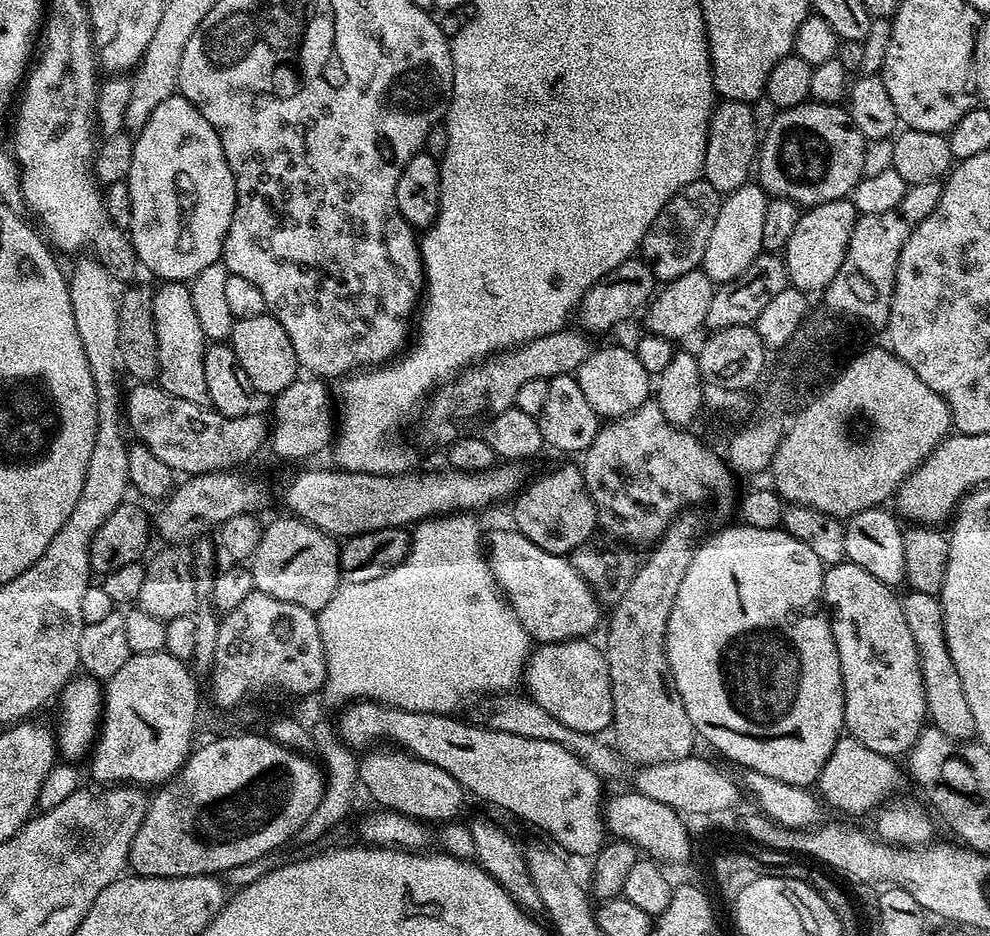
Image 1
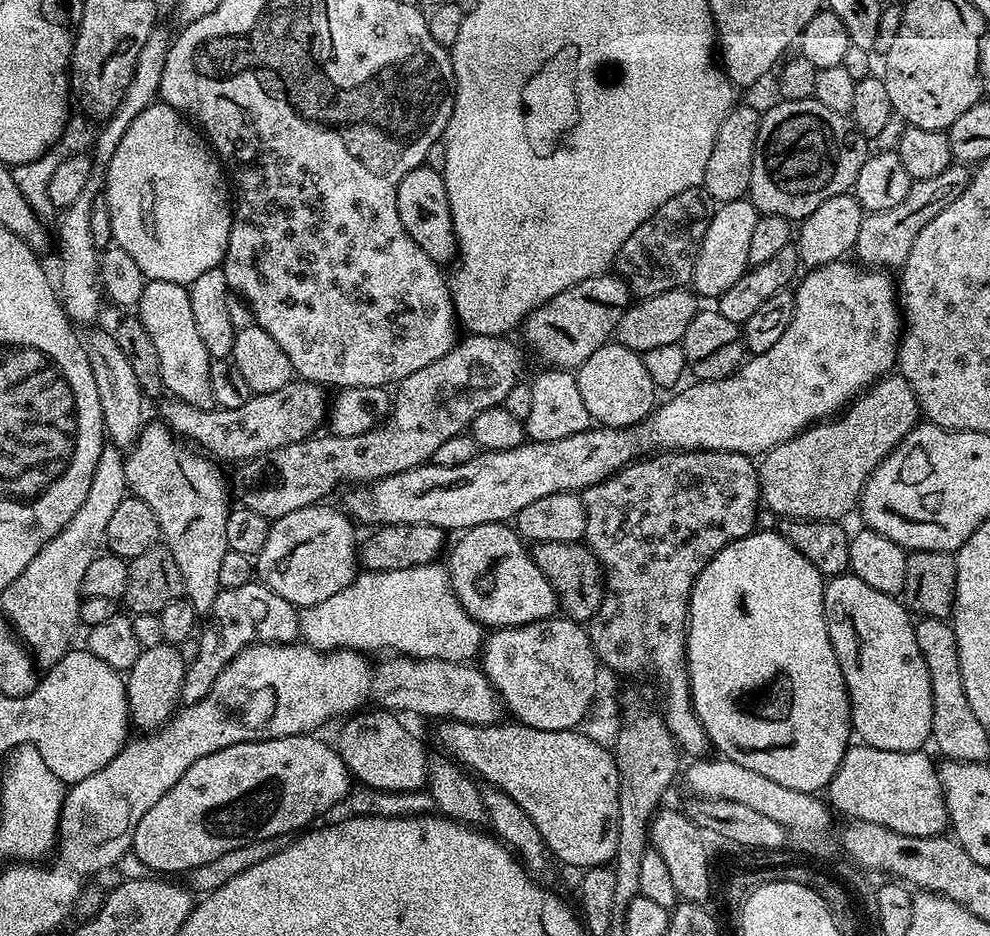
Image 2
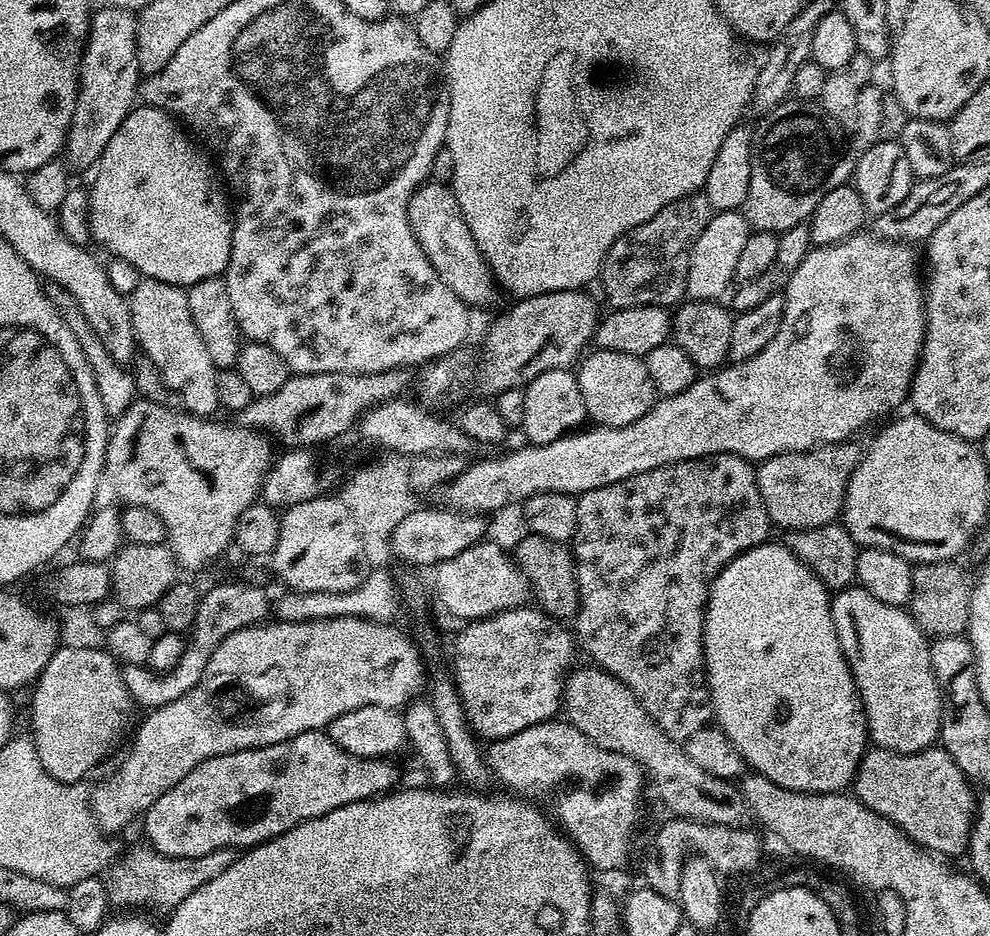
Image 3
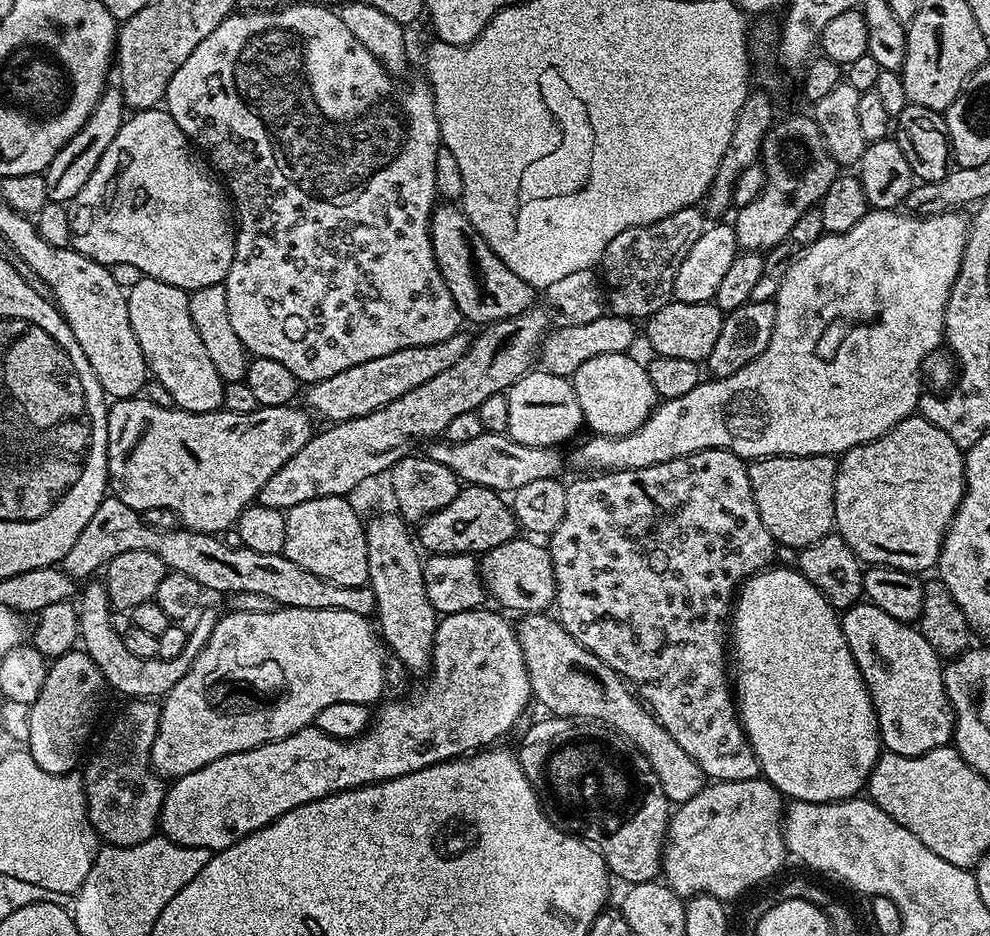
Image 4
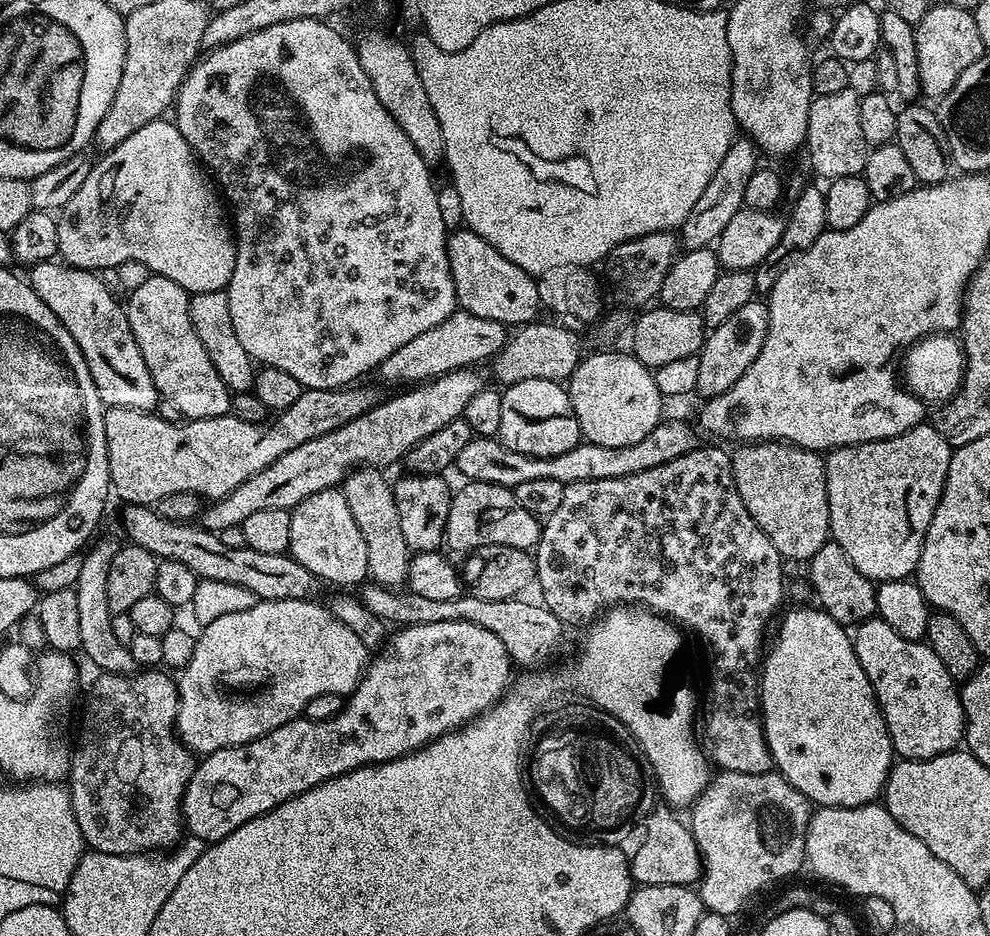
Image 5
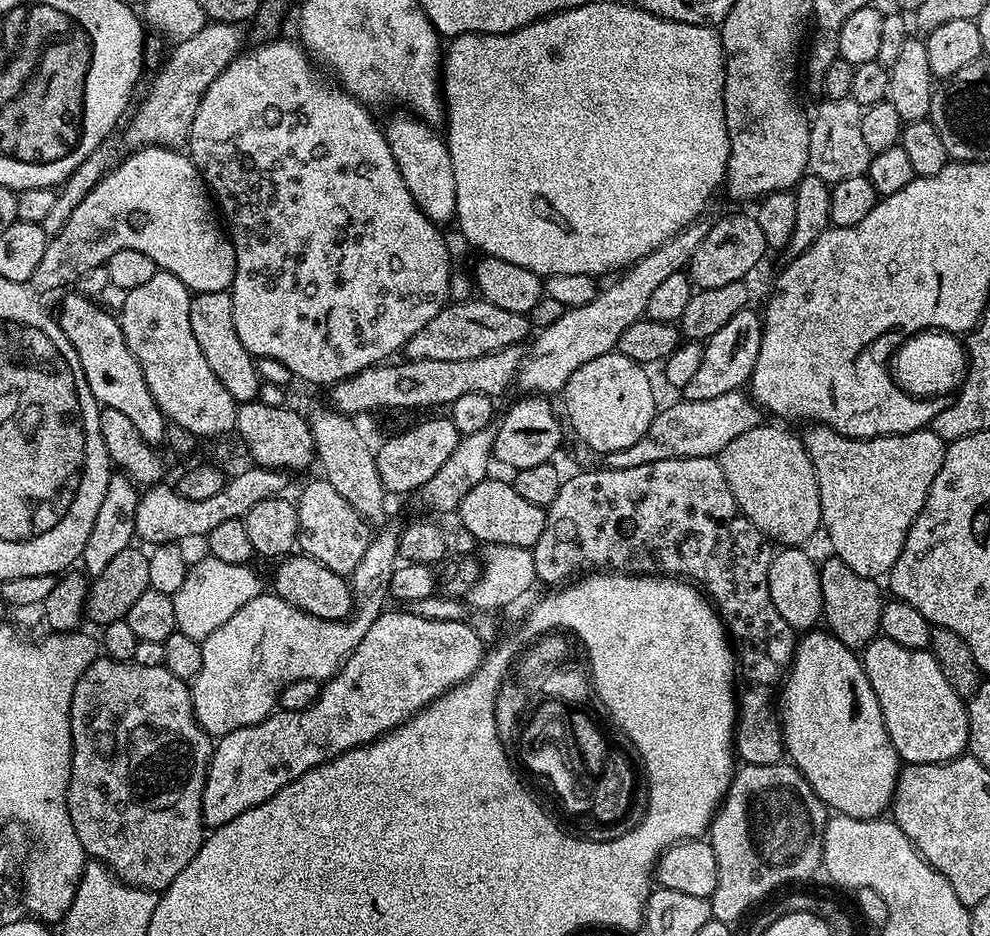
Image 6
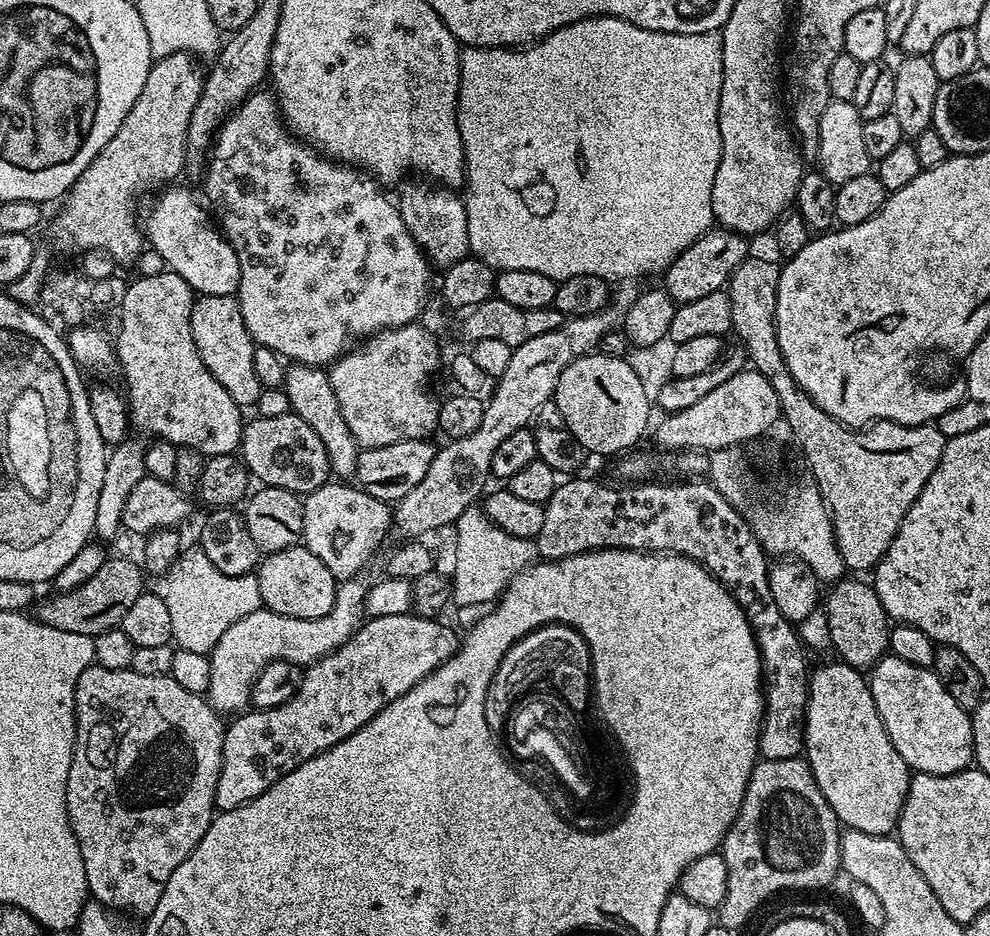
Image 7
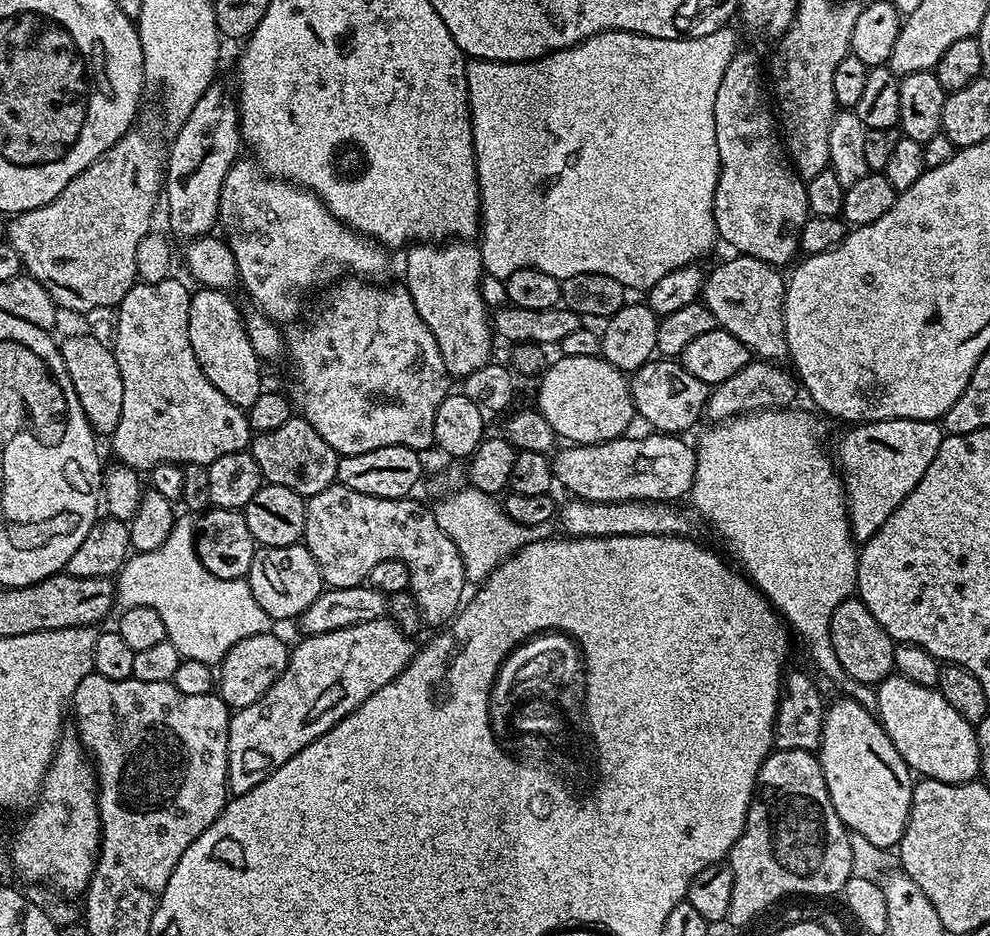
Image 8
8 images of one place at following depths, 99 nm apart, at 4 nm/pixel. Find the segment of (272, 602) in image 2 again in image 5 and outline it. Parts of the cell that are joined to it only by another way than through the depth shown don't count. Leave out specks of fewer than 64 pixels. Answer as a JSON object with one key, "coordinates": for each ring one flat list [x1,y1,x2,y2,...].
{"coordinates":[[98,540,83,555,82,570,78,573,78,582,75,587,78,594,78,622,82,625,82,642,79,651,85,652,89,662,97,664,101,673,132,674,137,671,136,663,134,658,130,658,128,645,118,642,118,637,114,634,112,625,114,614,110,610,110,601,106,598,106,581,110,579,110,562,114,562,114,554,118,554,122,544,121,541,116,540]]}

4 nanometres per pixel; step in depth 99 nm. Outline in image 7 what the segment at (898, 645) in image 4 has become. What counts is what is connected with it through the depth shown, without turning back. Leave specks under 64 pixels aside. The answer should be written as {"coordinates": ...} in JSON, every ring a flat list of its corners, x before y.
{"coordinates":[[885,654,870,669,868,689,872,692,878,718,886,726,894,750,902,754,913,773,954,774,973,763,972,718,969,709,958,706,950,698,950,690,942,686,938,674,931,668,902,662,902,658]]}

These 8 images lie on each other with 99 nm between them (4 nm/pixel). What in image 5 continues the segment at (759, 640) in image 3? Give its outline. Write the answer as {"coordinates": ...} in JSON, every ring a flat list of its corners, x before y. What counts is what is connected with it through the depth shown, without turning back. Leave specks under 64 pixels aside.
{"coordinates":[[811,607,792,608,788,613,785,611,779,617,774,639,762,661,760,669,760,715,764,718,764,737,768,743,768,752,772,755,775,771,784,776,786,782,790,782,790,786,794,786,794,790,801,792,813,805,822,808,857,808,863,804,873,803,883,793,884,784,888,780,888,771,892,769,894,763,892,739,888,733,884,715,880,713,880,708,876,705,876,695,870,686,870,678,866,678,866,670,862,670,862,662,858,662,858,654,852,645,849,629,843,624,834,622,834,618,830,618,830,614,826,614,823,608]]}

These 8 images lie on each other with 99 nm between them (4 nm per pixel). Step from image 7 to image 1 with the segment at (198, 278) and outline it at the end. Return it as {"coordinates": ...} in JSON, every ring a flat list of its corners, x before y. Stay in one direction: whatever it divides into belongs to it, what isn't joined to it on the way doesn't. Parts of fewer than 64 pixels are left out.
{"coordinates":[[177,94,155,108,154,114,150,114,148,121,135,133,133,146,127,178,132,217,127,231,135,259,140,259,157,276,157,281,191,282,198,273,206,270,206,266,223,257,224,239,234,218,236,183,226,162,222,142,214,126,202,118,198,106]]}

